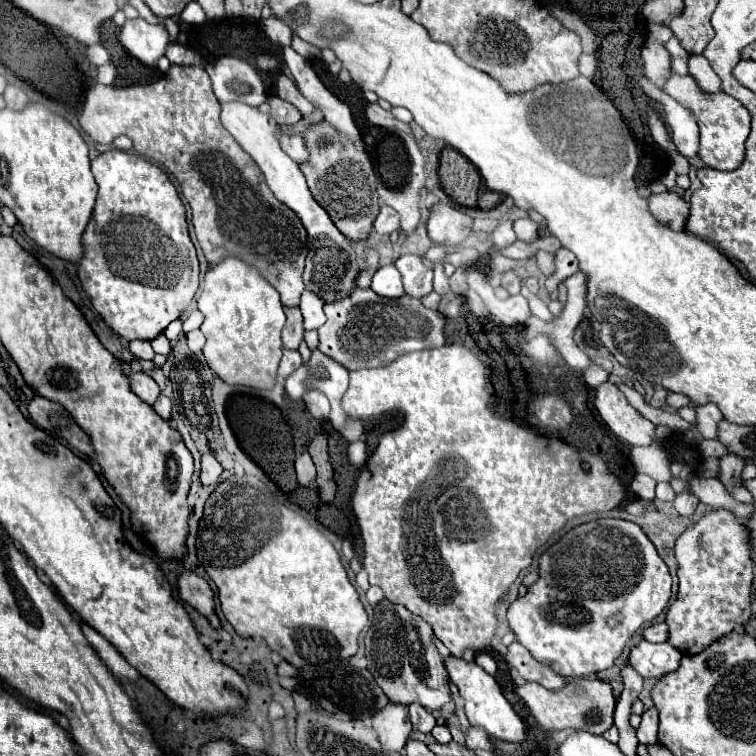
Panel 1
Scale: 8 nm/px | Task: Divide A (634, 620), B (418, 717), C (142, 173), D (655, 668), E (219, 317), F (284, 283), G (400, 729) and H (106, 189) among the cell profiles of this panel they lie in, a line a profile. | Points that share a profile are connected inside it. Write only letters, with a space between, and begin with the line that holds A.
A
B
C H
D
E
F
G

